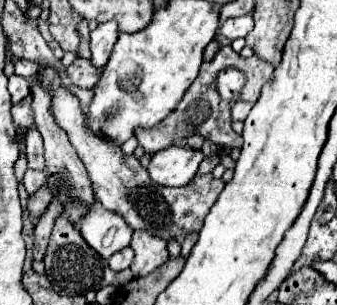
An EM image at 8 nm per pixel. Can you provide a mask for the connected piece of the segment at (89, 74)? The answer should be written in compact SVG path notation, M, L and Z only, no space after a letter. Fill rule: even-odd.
M75 58L75 62L67 68L67 74L75 86L87 88L87 90L93 90L101 78L101 70L95 68L85 58Z

